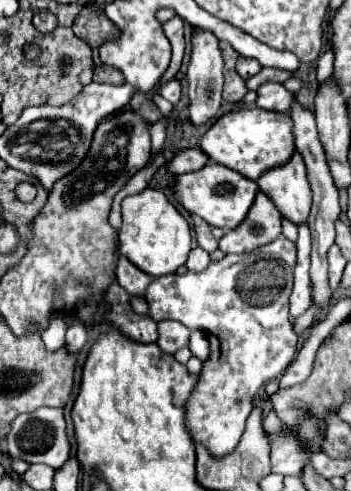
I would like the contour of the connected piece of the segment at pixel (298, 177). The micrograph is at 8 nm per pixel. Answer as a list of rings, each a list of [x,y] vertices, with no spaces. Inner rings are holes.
[[[298,152],[290,158],[288,164],[264,172],[256,180],[256,184],[258,184],[260,192],[266,192],[266,196],[276,204],[278,212],[282,214],[282,218],[294,222],[296,226],[306,224],[308,214],[310,214],[310,204],[312,204],[312,192],[310,192],[310,184],[308,184],[308,178],[306,178],[306,166],[304,166],[302,156]]]

